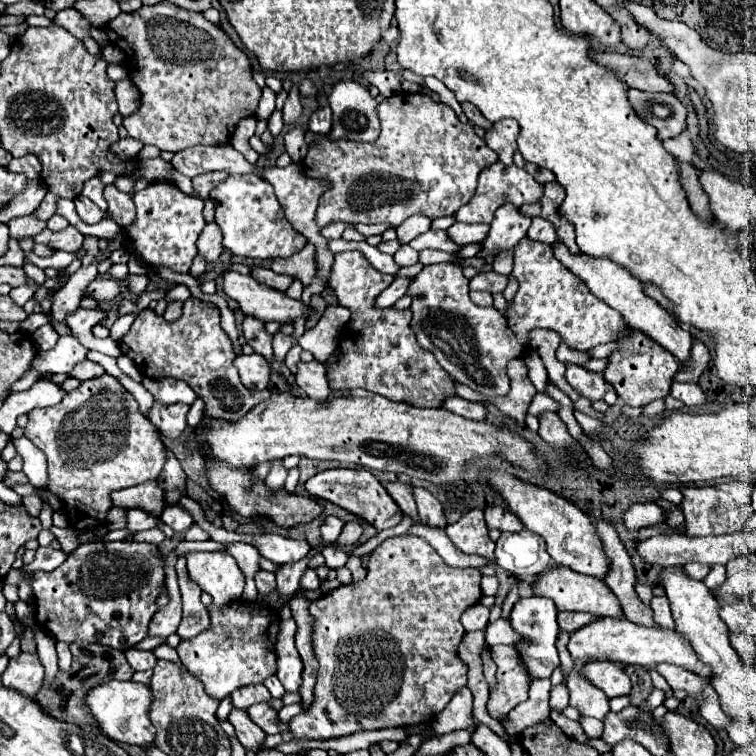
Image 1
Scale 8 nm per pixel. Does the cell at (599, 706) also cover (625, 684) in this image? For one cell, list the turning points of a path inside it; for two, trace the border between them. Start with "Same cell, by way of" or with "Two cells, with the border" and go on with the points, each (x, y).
Two cells, with the border (586, 664), (580, 670), (581, 677), (592, 683), (592, 686), (601, 689), (610, 700)

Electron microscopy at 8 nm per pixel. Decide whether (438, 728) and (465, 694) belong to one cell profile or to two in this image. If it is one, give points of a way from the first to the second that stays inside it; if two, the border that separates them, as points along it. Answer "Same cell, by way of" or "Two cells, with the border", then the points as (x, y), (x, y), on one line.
Same cell, by way of (459, 716)

